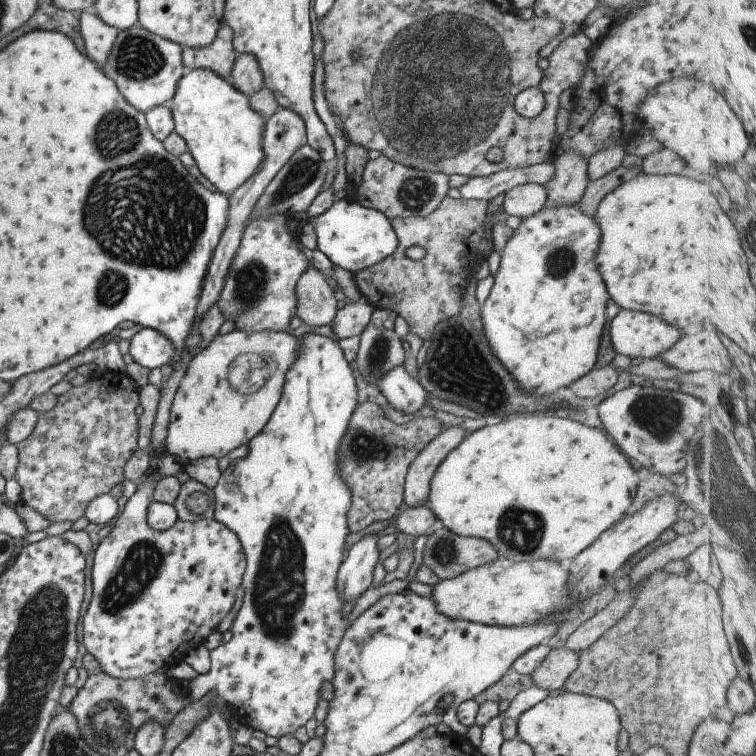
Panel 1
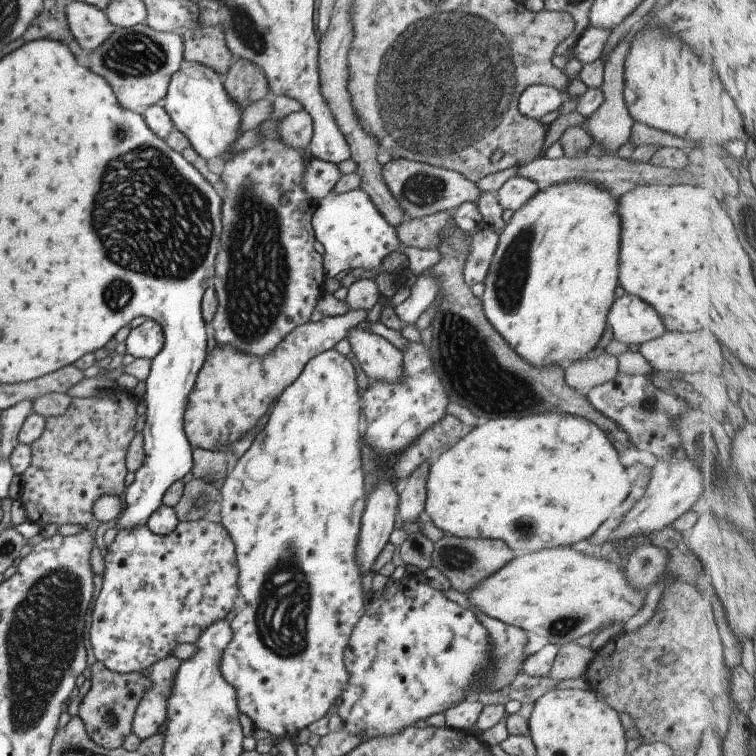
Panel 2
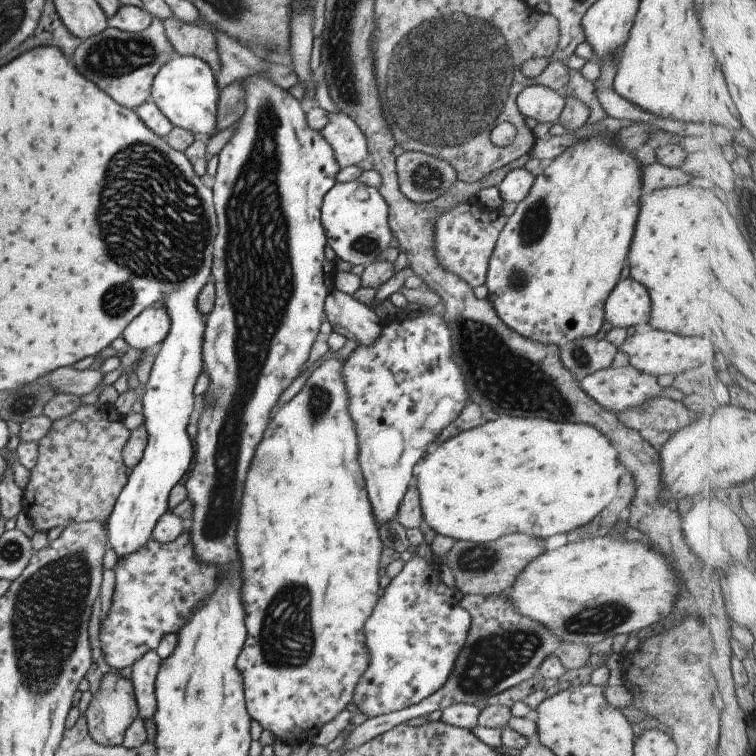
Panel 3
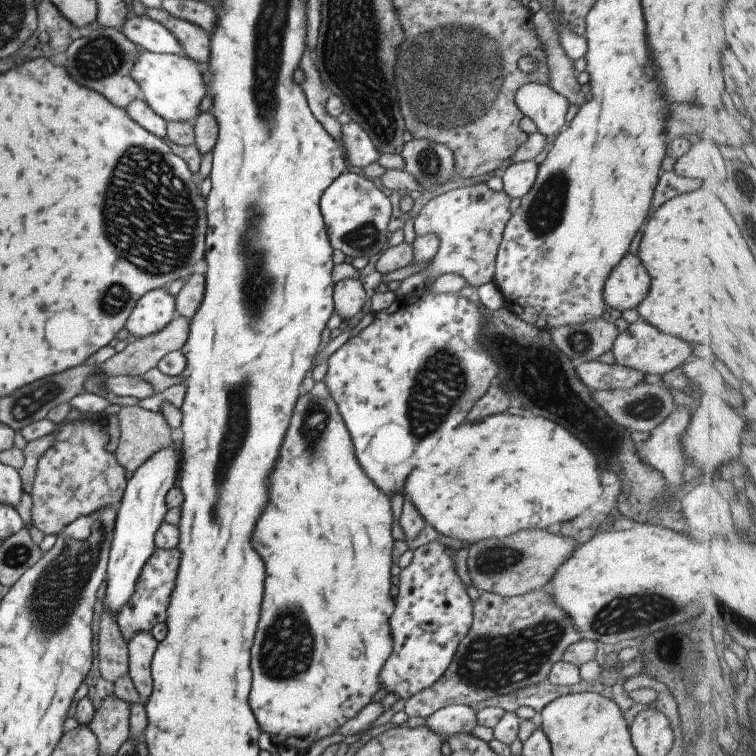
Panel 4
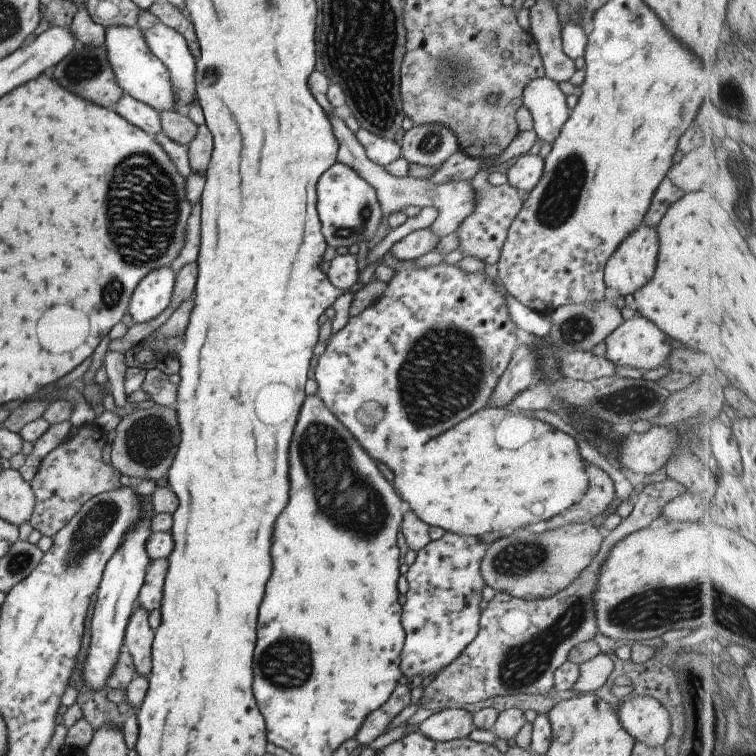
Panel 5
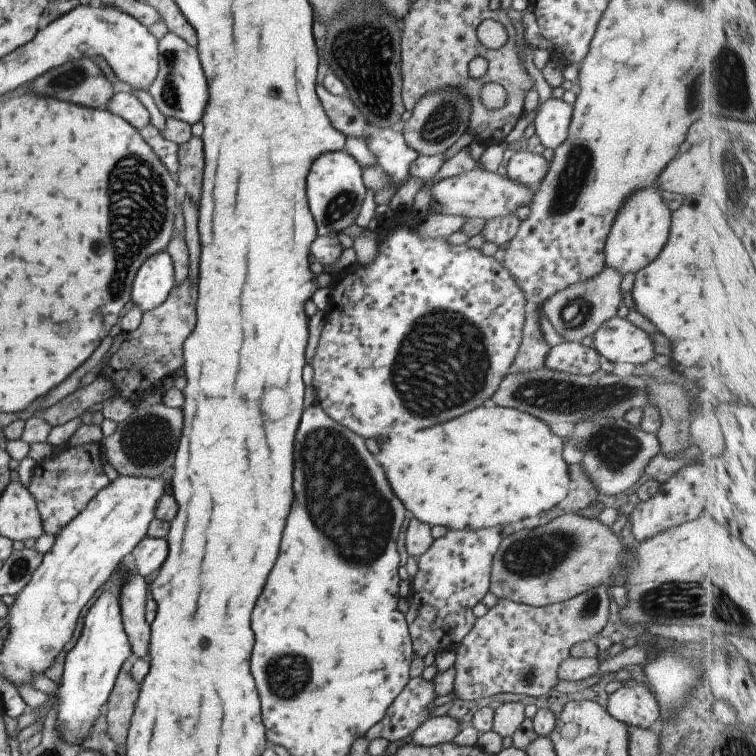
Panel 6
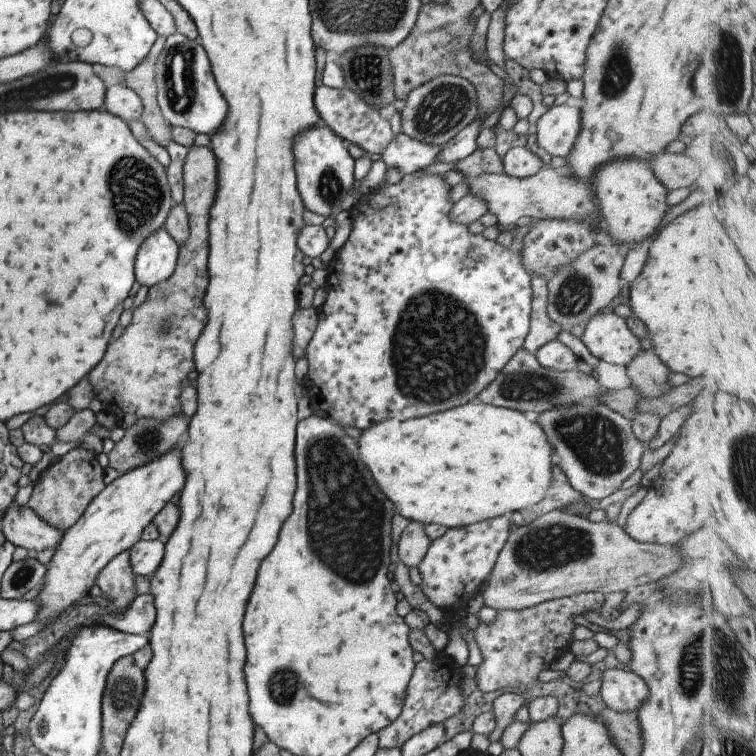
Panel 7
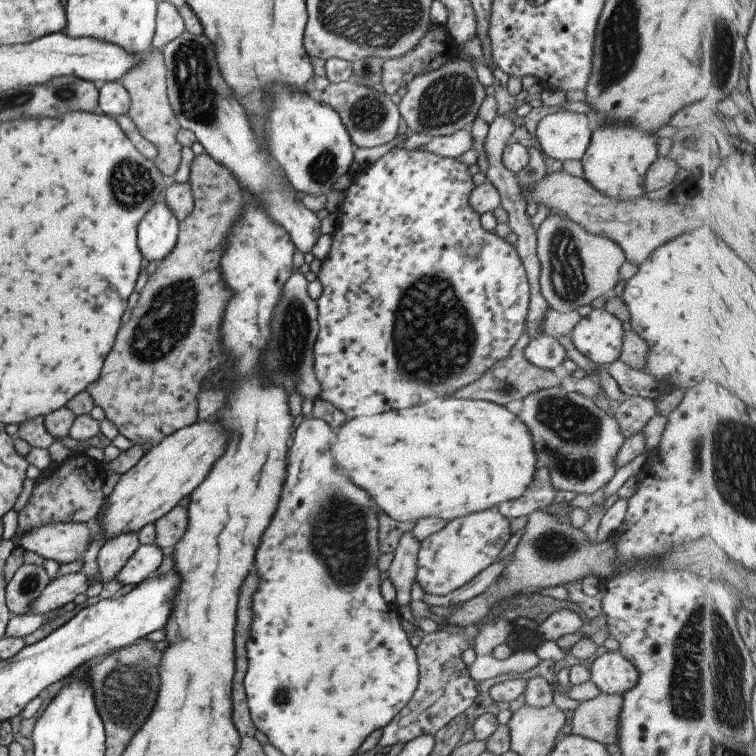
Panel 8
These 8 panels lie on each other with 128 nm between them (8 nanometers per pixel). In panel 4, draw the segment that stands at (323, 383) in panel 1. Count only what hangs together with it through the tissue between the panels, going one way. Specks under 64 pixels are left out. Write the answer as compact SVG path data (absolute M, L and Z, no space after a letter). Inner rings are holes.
M323 380L314 381L311 390L299 396L293 408L293 418L287 428L287 436L283 440L279 464L275 464L275 476L271 480L271 504L267 506L267 512L259 518L259 524L253 532L253 544L259 552L263 564L265 564L265 592L259 612L259 622L255 630L255 640L251 646L251 692L249 692L249 706L251 712L255 712L255 720L261 731L267 732L270 740L278 748L295 748L303 755L311 744L317 740L333 734L341 724L344 724L355 716L363 706L369 703L373 694L379 690L379 672L391 654L391 634L389 634L389 616L393 612L393 587L391 586L391 504L389 497L385 496L361 470L361 466L355 458L351 437L345 428L343 420L333 398L329 396L327 386Z

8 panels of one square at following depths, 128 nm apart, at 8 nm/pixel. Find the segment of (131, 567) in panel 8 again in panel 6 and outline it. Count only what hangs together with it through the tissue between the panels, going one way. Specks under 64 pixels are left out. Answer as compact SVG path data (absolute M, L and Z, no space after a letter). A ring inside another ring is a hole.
M143 537L130 552L135 570L142 577L153 576L167 556L166 538Z

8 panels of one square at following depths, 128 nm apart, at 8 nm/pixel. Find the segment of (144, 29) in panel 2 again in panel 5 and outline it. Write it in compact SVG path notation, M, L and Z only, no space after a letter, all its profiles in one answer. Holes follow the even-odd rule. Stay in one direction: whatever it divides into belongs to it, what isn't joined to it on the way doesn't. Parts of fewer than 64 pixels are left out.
M78 43L76 48L59 62L58 67L52 72L52 76L53 80L57 84L61 84L61 88L65 88L67 92L83 98L85 102L93 102L93 104L99 104L112 111L117 100L123 96L123 90L117 86L117 80L107 62L107 52L103 45L98 49L89 50Z

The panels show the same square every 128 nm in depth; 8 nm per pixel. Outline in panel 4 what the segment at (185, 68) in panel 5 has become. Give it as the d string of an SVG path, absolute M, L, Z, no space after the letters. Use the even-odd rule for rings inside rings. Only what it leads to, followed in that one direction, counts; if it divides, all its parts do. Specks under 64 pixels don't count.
M149 17L125 18L120 31L127 40L143 48L143 51L186 56L181 50L181 46L177 44L175 36L167 28L163 28L162 24L151 20Z

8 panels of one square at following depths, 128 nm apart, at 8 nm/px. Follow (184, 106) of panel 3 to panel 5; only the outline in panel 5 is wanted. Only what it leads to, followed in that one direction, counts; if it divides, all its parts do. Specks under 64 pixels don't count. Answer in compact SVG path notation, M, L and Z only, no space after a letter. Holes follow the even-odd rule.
M123 26L105 27L105 37L103 46L107 52L107 62L111 66L113 76L117 80L117 86L128 94L147 104L158 113L163 111L175 111L173 106L173 94L171 94L171 84L169 84L169 70L163 66L159 60L145 44L143 34L139 28L123 28Z

